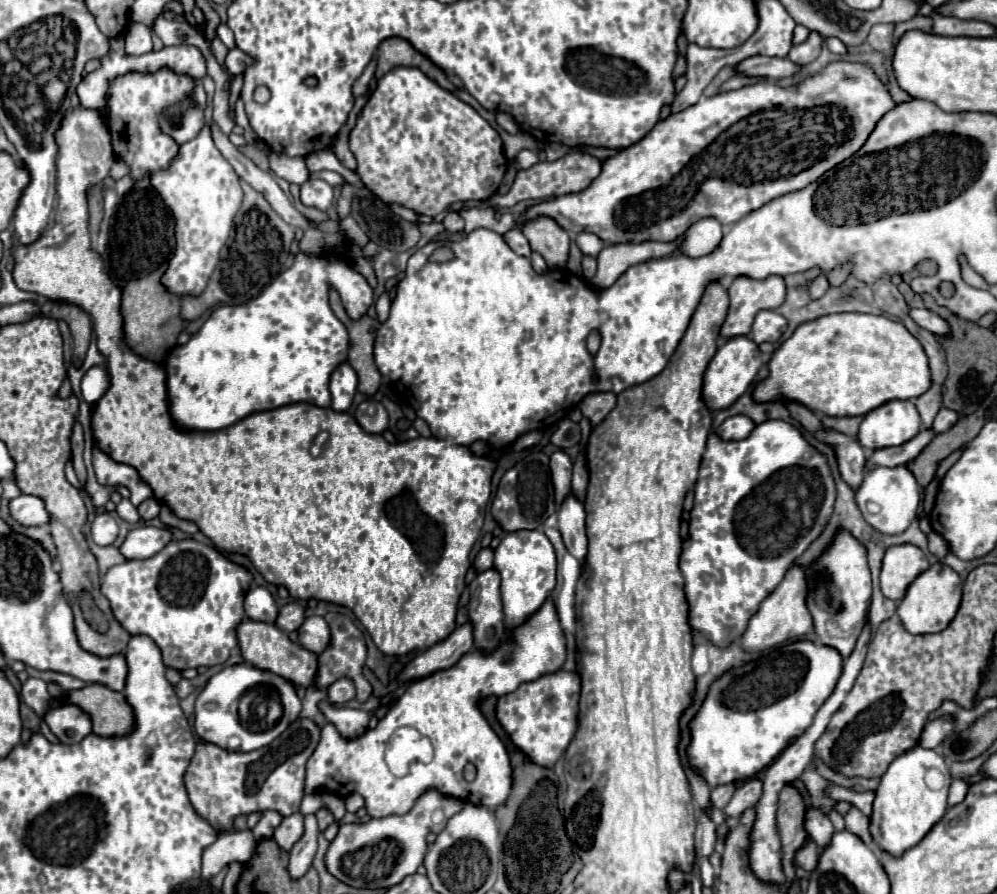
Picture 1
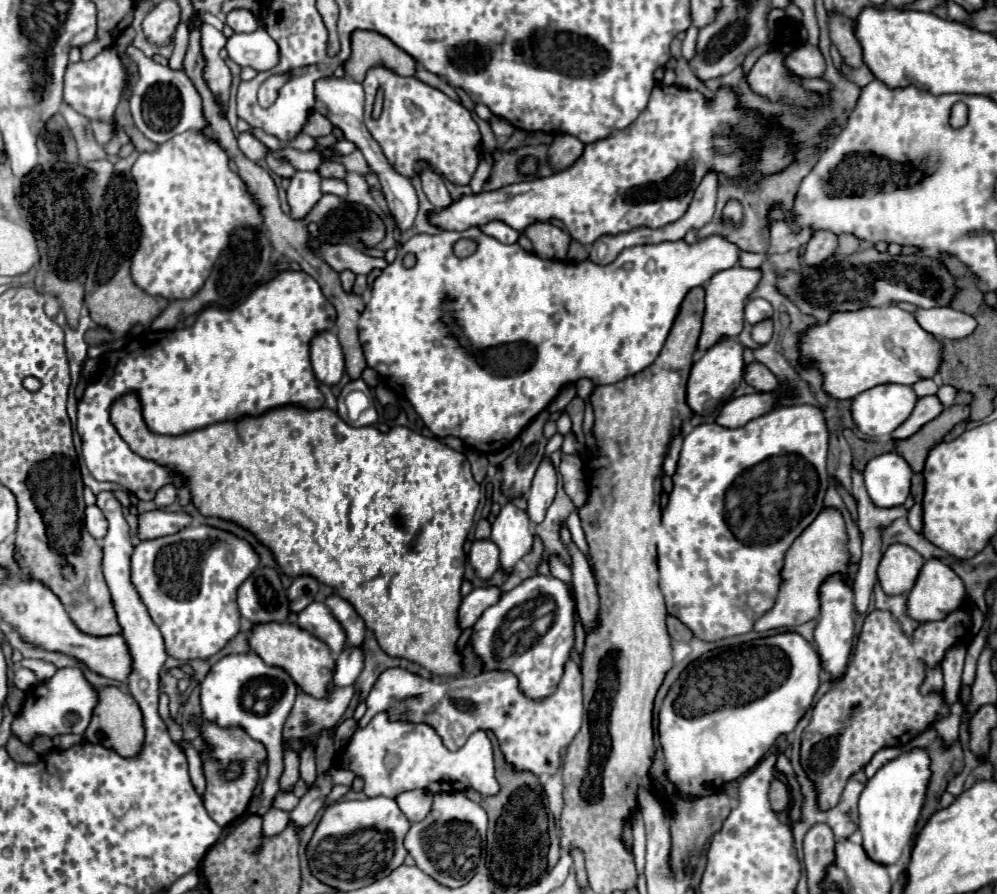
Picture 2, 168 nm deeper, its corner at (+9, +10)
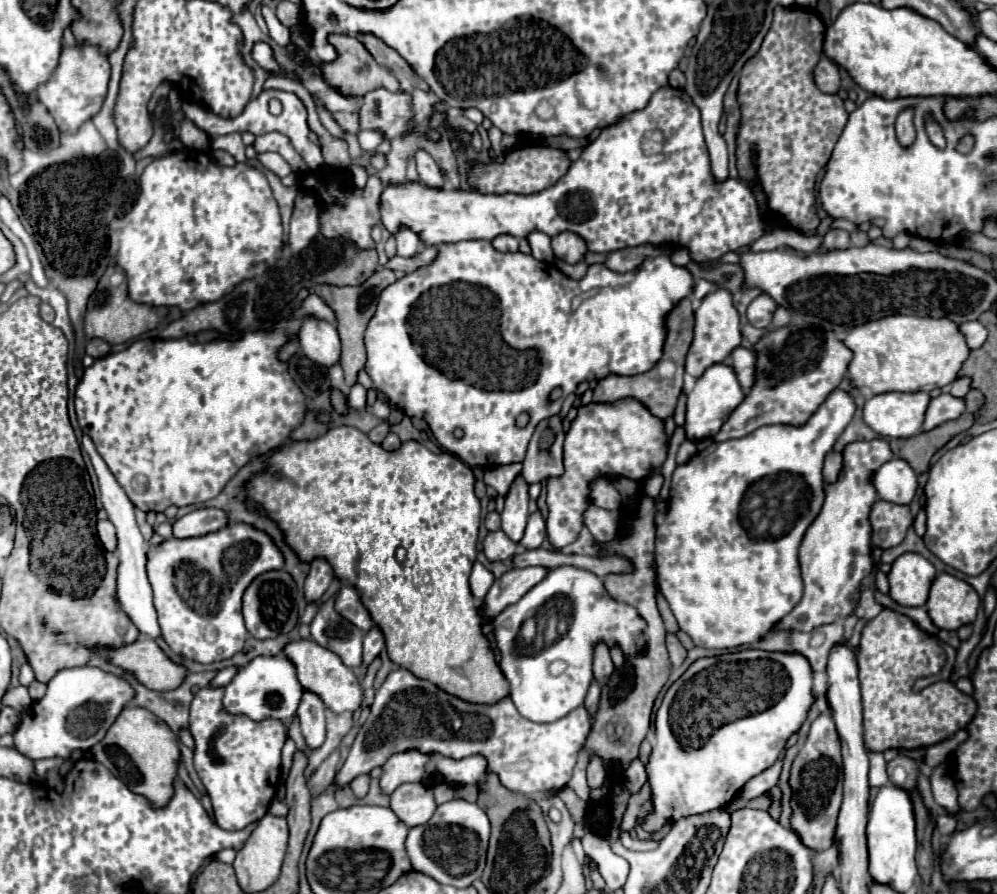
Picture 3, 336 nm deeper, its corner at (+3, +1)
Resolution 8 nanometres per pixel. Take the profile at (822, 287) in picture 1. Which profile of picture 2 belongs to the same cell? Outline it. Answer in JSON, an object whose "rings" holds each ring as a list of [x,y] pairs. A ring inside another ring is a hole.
{"rings":[[[816,231],[806,245],[804,263],[806,265],[820,265],[824,263],[838,247],[838,237],[828,231]]]}

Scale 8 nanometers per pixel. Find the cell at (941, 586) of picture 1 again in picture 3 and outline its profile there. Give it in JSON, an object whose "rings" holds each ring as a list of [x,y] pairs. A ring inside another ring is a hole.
{"rings":[[[938,574],[932,582],[926,610],[936,628],[940,630],[958,630],[960,626],[972,624],[980,598],[976,590],[964,580],[952,574]]]}

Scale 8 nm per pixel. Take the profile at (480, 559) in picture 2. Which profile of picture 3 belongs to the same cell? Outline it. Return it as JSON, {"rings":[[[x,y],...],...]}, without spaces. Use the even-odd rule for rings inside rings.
{"rings":[[[502,530],[496,532],[488,532],[484,544],[484,554],[490,562],[500,562],[500,560],[508,560],[516,554],[518,546],[514,542],[510,542],[510,538],[506,538],[506,534]]]}

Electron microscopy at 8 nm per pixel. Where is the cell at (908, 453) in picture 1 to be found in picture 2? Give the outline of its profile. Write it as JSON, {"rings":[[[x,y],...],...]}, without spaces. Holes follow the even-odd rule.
{"rings":[[[926,395],[926,397],[920,397],[912,415],[908,417],[908,421],[904,421],[904,425],[900,425],[892,437],[894,439],[906,439],[910,435],[914,435],[922,425],[926,425],[928,421],[936,419],[940,413],[944,411],[944,405],[940,405],[940,399],[936,395]]]}

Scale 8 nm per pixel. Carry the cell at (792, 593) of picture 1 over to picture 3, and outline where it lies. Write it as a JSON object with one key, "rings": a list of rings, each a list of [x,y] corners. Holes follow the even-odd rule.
{"rings":[[[876,438],[870,442],[854,442],[844,448],[844,468],[834,484],[826,486],[826,500],[822,512],[806,530],[800,544],[800,570],[804,594],[794,610],[774,624],[772,632],[796,630],[810,632],[822,624],[832,624],[846,618],[858,604],[860,582],[872,572],[872,546],[870,546],[870,502],[876,500],[876,490],[870,484],[870,472],[878,470],[894,454],[886,440]]]}

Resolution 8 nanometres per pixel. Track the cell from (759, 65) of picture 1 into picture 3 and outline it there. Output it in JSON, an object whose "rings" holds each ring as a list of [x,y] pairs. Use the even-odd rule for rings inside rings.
{"rings":[[[822,56],[822,60],[820,60],[820,62],[816,64],[816,68],[814,68],[814,82],[816,82],[816,86],[818,86],[822,92],[826,92],[826,94],[836,94],[838,88],[840,88],[838,66],[836,66],[830,58]]]}

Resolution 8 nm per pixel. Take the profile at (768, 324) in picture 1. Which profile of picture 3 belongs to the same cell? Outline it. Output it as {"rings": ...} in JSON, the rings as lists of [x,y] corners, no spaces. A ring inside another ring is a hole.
{"rings":[[[760,294],[748,306],[748,322],[756,328],[768,328],[776,310],[776,302],[768,294]]]}

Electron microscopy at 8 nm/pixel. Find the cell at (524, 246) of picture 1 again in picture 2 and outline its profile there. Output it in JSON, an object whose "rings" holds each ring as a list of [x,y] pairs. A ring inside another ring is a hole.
{"rings":[[[502,221],[486,223],[486,225],[480,227],[480,231],[482,231],[484,235],[490,235],[490,237],[498,239],[500,243],[516,243],[516,239],[518,239],[518,231],[512,229],[512,227],[508,227],[508,225],[502,223]]]}

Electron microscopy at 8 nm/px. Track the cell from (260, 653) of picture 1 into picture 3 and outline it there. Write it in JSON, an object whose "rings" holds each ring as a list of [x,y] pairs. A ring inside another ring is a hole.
{"rings":[[[300,638],[300,640],[288,642],[282,648],[280,654],[286,656],[296,666],[298,680],[300,680],[302,688],[308,690],[308,692],[318,694],[320,700],[326,704],[326,708],[330,708],[332,712],[336,712],[336,714],[354,712],[362,704],[364,692],[362,692],[362,686],[356,680],[354,670],[350,670],[348,666],[344,666],[342,660],[332,650],[318,646],[314,640],[302,640]]]}

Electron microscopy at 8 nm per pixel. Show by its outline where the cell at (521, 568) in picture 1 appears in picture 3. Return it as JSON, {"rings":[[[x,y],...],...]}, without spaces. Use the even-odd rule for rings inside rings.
{"rings":[[[518,476],[506,496],[506,506],[502,512],[502,532],[512,542],[518,544],[524,536],[526,522],[528,522],[528,486]]]}

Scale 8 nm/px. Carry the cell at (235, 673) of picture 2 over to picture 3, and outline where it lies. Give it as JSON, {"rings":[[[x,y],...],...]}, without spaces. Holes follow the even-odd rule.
{"rings":[[[282,654],[278,656],[258,656],[250,660],[246,666],[242,666],[236,676],[230,680],[230,684],[224,688],[224,710],[234,716],[248,716],[254,722],[262,722],[268,718],[276,720],[288,720],[296,714],[300,698],[304,694],[304,688],[300,686],[296,678],[296,668],[294,664],[284,658]]]}

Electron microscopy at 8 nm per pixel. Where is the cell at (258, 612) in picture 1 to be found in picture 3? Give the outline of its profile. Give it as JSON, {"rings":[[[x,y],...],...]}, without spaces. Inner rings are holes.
{"rings":[[[270,570],[254,578],[244,592],[244,606],[242,606],[248,632],[260,640],[276,638],[280,634],[292,632],[298,624],[296,598],[298,598],[298,588],[286,570]]]}

